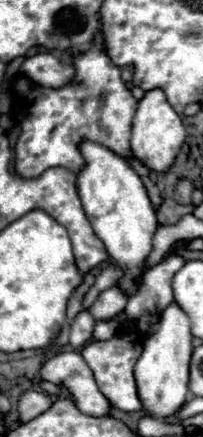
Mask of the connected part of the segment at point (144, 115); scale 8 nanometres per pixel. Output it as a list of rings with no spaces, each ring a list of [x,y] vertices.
[[[160,89],[148,91],[144,95],[144,99],[138,103],[138,111],[136,111],[134,123],[132,123],[130,147],[132,147],[134,157],[138,161],[142,161],[150,171],[166,173],[174,165],[174,161],[182,149],[184,139],[186,139],[186,129],[182,125],[182,119],[168,105],[164,93],[160,93]]]

